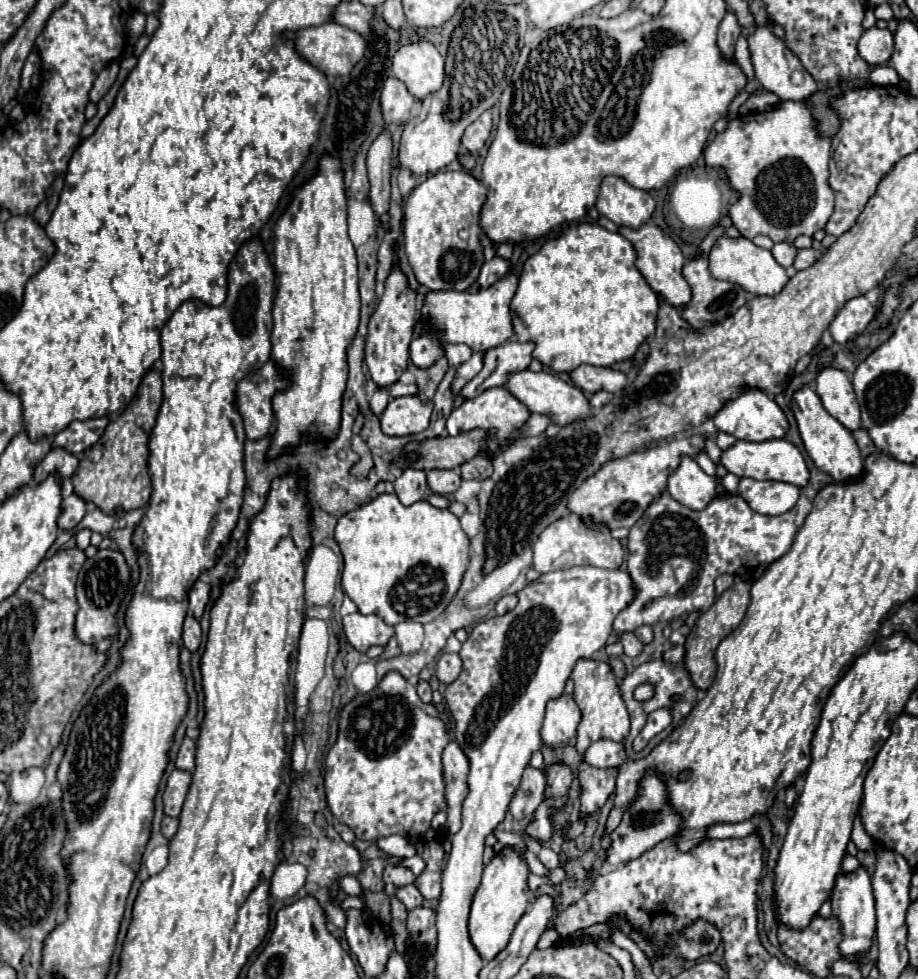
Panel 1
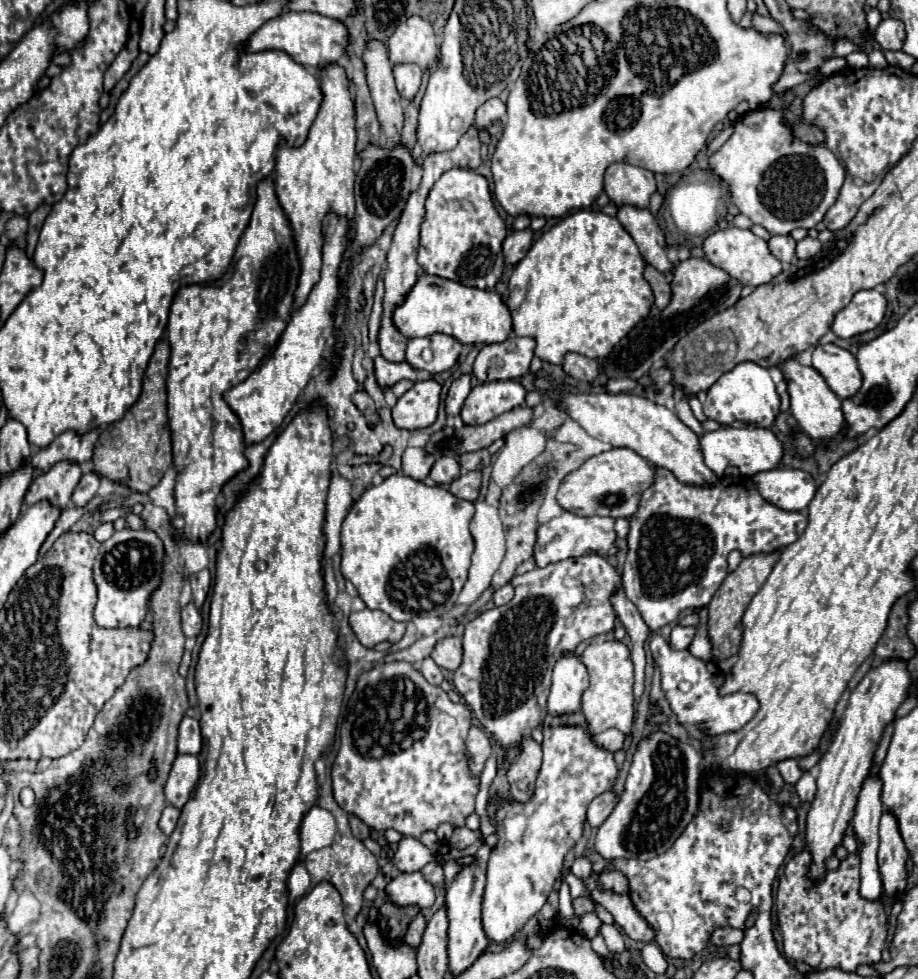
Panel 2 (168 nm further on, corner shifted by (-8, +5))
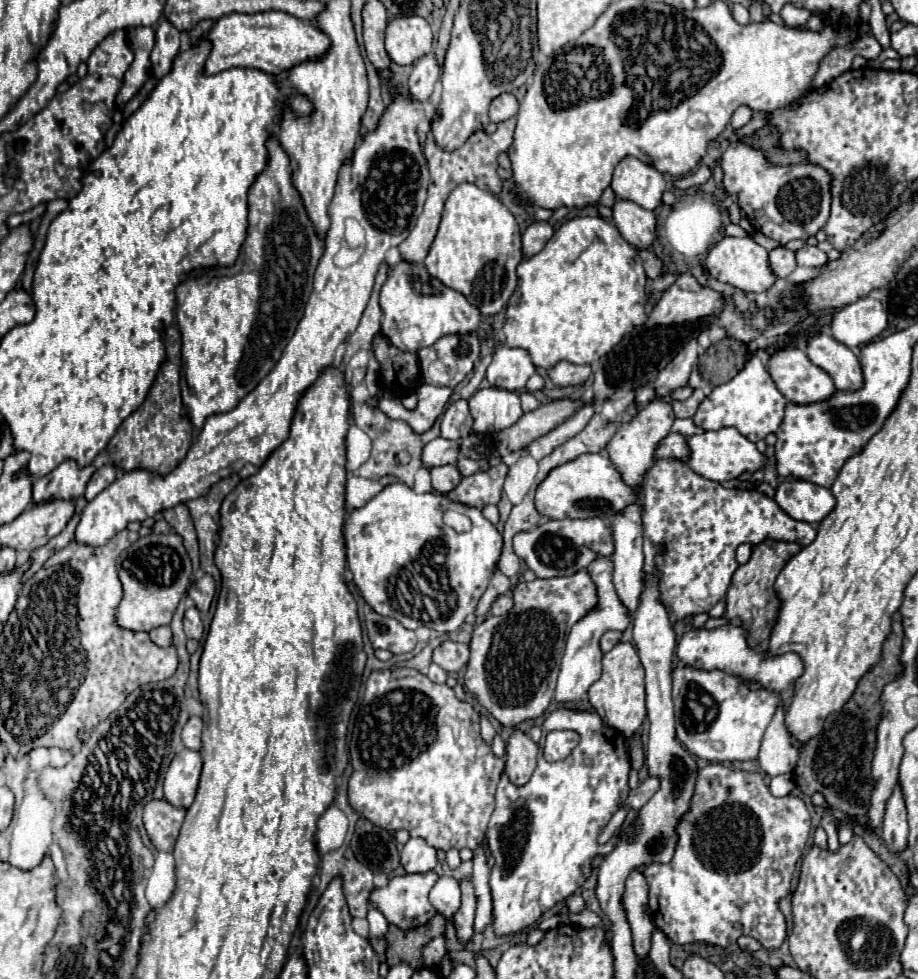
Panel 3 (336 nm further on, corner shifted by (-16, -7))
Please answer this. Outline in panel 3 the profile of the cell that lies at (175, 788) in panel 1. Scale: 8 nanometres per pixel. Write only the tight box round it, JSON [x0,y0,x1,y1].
[164,748,202,808]

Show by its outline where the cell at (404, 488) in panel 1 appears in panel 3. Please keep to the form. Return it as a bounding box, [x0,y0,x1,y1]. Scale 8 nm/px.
[422,438,460,468]

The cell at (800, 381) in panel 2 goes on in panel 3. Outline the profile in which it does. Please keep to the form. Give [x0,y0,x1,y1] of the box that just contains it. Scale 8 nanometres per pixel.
[768,346,836,404]

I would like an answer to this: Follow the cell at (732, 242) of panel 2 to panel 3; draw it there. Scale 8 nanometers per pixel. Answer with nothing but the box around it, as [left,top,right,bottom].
[704,236,776,292]

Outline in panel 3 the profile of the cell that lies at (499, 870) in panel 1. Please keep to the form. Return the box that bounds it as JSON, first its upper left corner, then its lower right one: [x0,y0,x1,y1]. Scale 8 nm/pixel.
[486,708,630,936]

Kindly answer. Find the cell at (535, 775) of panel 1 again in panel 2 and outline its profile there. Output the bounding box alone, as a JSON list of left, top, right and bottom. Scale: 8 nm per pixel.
[506,738,542,802]

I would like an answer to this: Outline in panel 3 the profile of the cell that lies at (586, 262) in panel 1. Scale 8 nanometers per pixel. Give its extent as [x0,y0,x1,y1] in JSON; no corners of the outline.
[504,216,646,368]

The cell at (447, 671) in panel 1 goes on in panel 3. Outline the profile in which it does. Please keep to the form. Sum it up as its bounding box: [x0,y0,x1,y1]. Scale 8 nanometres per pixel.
[432,640,468,674]

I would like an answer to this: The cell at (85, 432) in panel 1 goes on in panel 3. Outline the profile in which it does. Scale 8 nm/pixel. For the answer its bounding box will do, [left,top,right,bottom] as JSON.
[32,460,94,504]

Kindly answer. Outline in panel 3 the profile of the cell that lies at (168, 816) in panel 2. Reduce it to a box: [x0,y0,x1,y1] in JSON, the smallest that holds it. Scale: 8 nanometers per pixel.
[142,800,184,852]

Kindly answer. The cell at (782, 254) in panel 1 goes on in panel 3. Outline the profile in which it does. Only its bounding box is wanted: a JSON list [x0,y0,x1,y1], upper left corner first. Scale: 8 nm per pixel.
[768,248,796,278]

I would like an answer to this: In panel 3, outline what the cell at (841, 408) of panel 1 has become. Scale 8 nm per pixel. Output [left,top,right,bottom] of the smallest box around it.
[808,332,862,390]

